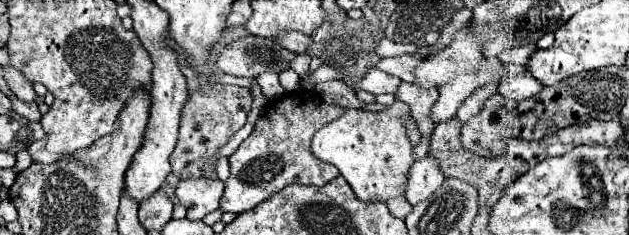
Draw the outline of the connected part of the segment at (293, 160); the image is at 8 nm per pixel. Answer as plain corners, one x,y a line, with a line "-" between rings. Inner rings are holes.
307,91
305,97
289,95
269,103
267,111
255,123
253,133
229,157
231,175
225,181
225,191
219,209
223,213
227,211
243,213
291,183
321,187
333,181
339,175
339,171
337,167
319,161
311,153
311,137
317,129
331,123
331,119
341,117
343,111
345,111
343,107
329,105
317,93
307,93

